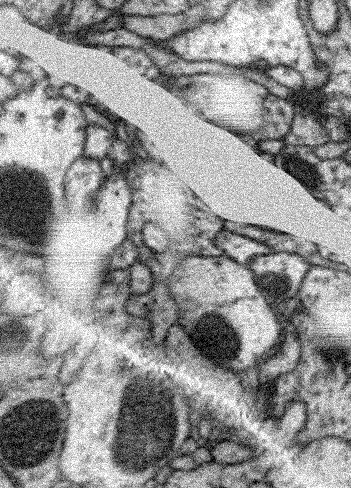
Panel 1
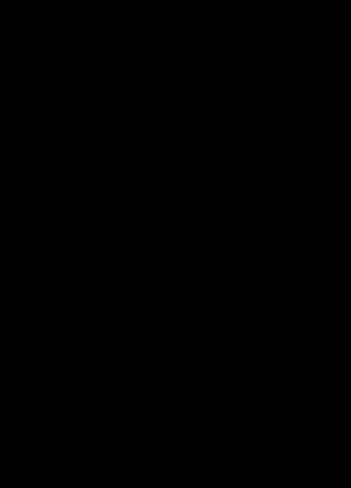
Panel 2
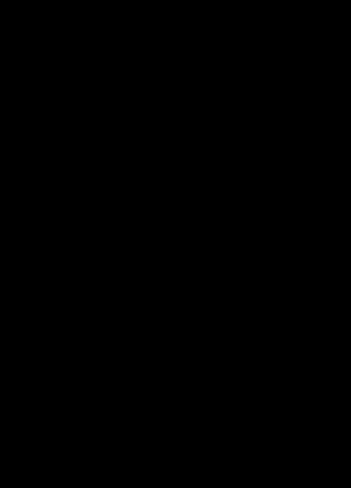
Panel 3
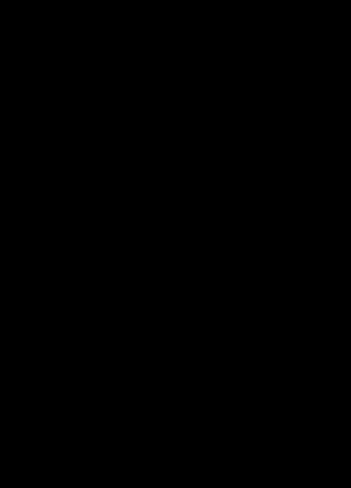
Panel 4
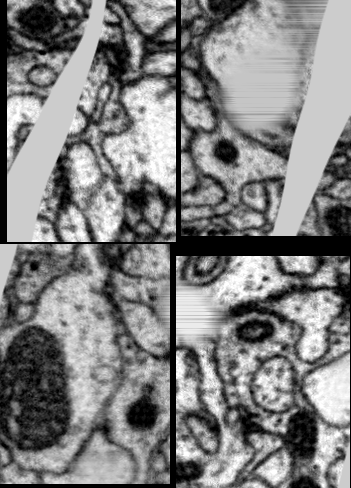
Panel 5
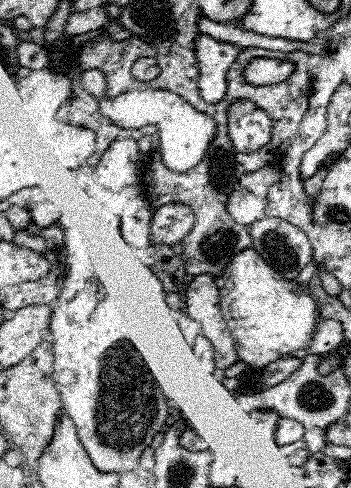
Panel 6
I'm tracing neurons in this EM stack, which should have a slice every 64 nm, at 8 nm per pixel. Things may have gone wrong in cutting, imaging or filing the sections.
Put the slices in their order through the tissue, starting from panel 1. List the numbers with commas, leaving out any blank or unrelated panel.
1, 5, 6

